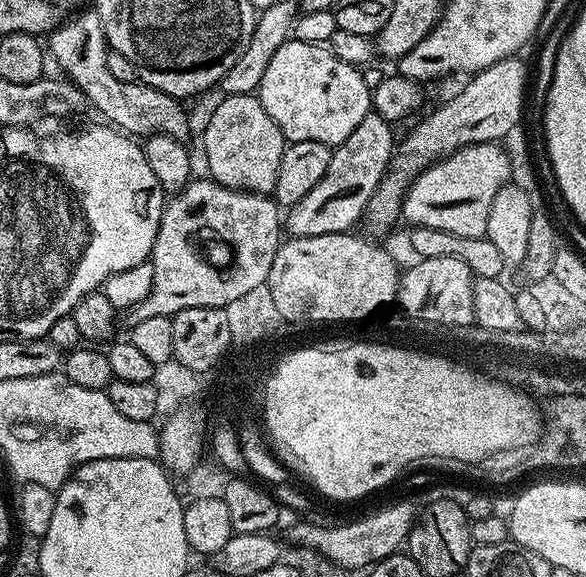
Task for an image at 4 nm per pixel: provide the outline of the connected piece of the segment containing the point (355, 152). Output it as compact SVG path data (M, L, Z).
M375 111L362 119L354 132L342 144L333 148L330 164L316 186L298 203L289 206L284 217L284 227L289 236L309 237L349 232L359 218L363 218L369 200L387 173L395 152L393 124Z

